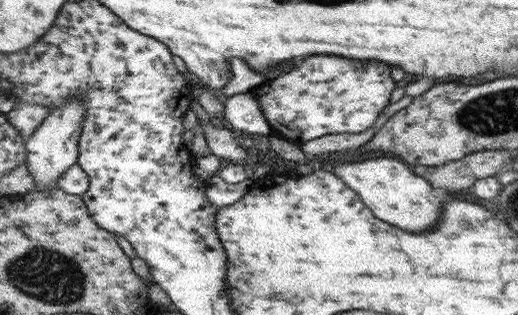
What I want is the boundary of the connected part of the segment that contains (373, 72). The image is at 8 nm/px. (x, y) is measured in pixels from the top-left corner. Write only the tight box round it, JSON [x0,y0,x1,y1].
[249,56,396,143]

